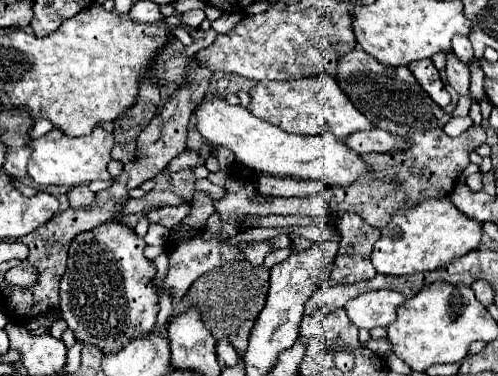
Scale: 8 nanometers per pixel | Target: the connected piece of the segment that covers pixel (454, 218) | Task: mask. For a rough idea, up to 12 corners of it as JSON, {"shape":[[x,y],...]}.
{"shape":[[448,198],[398,210],[378,274],[430,272],[478,248],[480,222]]}

